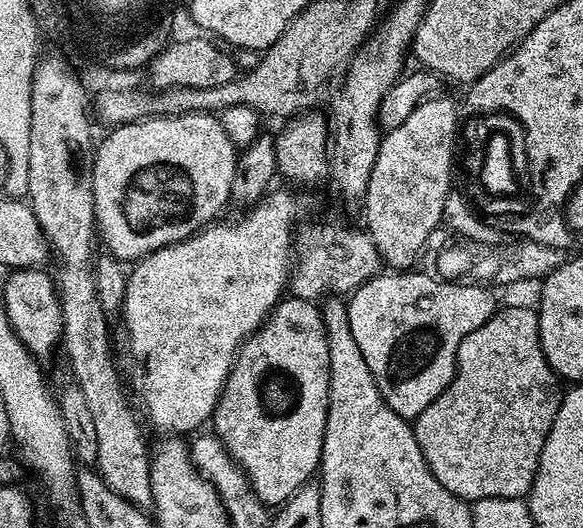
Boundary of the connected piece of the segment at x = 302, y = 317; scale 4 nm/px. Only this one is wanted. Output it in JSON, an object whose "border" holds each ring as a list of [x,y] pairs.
{"border":[[[291,296],[273,308],[263,324],[240,345],[232,361],[232,371],[222,388],[210,426],[228,455],[248,477],[258,500],[269,508],[283,506],[294,492],[309,485],[311,474],[313,477],[319,471],[326,432],[329,380],[330,352],[326,348],[321,307]]]}

